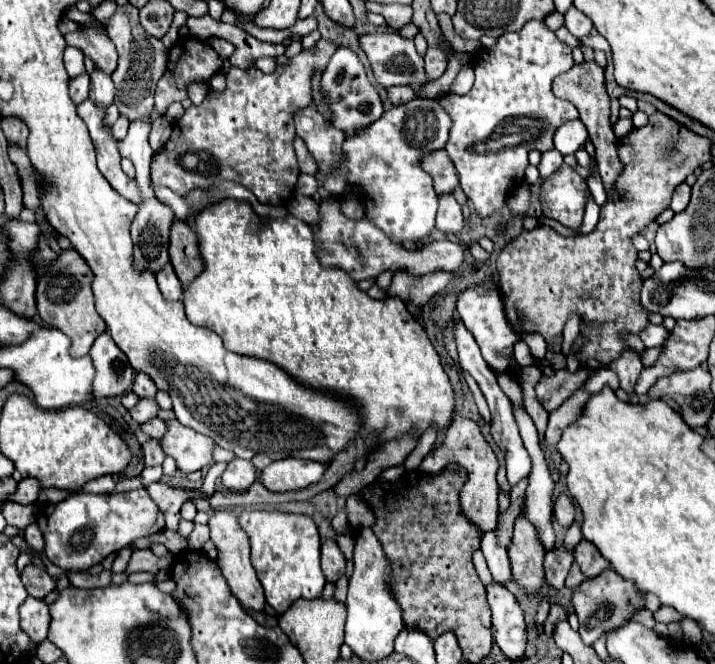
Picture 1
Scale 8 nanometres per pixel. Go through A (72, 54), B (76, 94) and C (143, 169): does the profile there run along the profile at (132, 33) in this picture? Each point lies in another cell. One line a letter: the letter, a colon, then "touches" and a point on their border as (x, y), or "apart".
A: apart
B: apart
C: touches (141, 119)

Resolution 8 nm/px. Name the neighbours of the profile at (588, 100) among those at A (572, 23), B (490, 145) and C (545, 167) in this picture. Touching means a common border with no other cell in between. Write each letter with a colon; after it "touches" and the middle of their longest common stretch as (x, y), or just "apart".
A: apart
B: touches (560, 97)
C: apart

